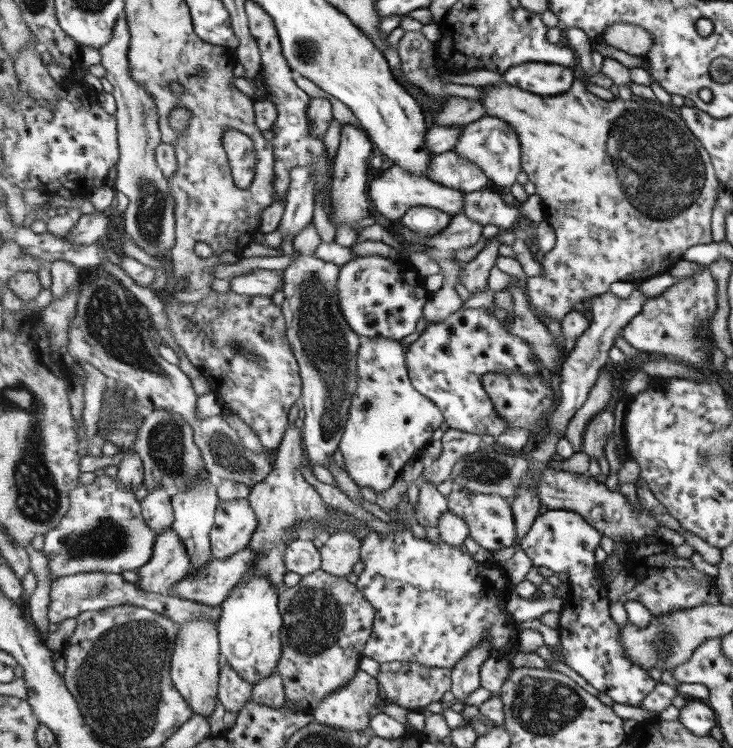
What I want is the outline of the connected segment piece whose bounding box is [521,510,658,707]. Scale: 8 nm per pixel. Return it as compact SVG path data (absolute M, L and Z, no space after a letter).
M547 510L537 517L530 533L522 540L521 549L531 558L533 566L568 573L570 589L565 597L559 629L565 664L615 703L640 707L658 683L627 655L621 627L609 614L610 602L606 595L609 585L602 564L595 560L595 550L601 546L603 535L581 514Z

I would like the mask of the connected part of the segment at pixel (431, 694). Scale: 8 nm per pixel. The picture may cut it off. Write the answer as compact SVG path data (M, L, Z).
M395 660L395 663L380 664L379 670L376 678L386 704L398 704L417 711L429 706L431 702L439 702L450 697L453 673L451 668L427 667L417 662L403 663Z

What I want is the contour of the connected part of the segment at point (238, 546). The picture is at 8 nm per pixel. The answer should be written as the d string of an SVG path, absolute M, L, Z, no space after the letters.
M248 497L222 500L216 510L216 523L210 537L214 558L231 558L247 547L259 521Z

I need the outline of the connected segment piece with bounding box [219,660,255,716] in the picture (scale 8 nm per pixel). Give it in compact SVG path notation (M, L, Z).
M221 662L219 678L219 698L226 710L238 713L252 700L255 685L245 681L229 663Z

